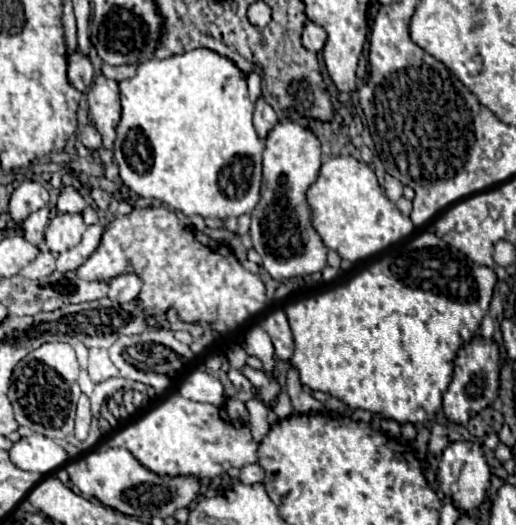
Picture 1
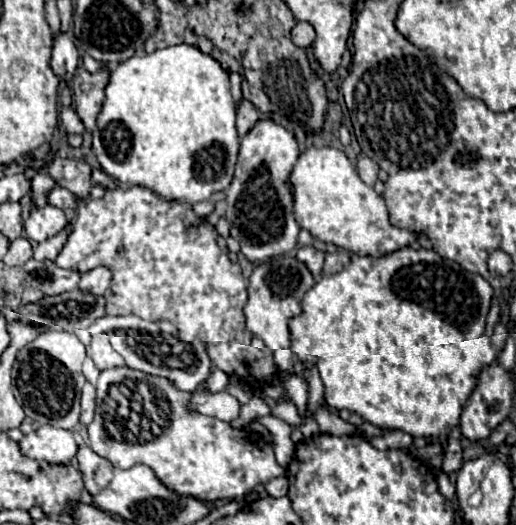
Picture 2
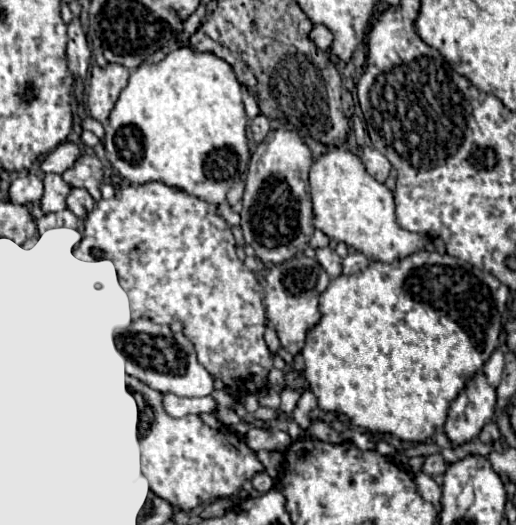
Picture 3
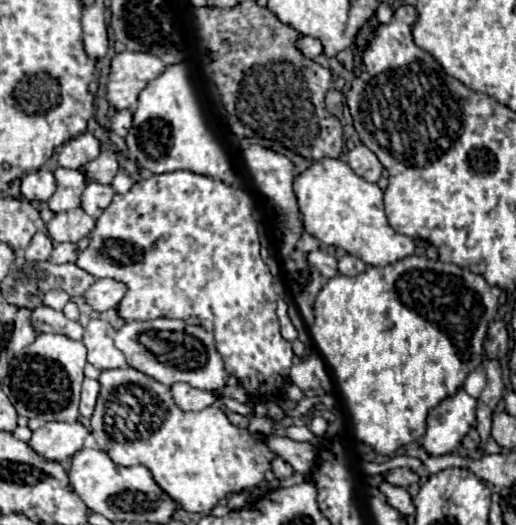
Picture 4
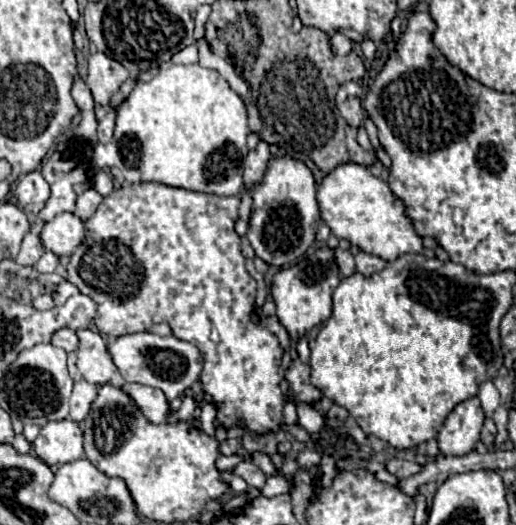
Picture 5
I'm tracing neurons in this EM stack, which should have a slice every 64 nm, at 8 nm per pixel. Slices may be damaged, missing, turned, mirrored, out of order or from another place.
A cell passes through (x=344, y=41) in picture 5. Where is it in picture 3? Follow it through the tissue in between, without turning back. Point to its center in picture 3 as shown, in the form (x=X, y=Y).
(x=322, y=37)

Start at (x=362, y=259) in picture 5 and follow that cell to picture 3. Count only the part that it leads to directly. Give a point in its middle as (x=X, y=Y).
(x=355, y=263)

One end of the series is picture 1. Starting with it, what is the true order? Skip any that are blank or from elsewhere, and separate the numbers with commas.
1, 2, 3, 4, 5

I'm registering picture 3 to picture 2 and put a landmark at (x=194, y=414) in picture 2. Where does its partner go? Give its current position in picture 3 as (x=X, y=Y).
(x=181, y=413)

